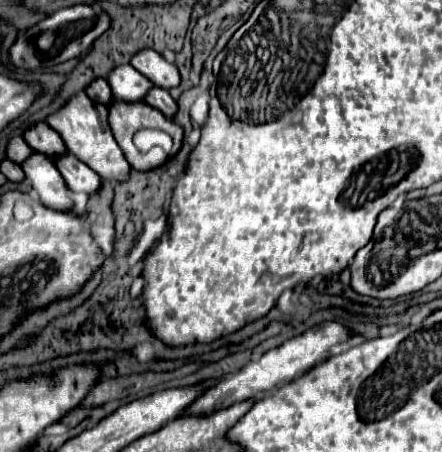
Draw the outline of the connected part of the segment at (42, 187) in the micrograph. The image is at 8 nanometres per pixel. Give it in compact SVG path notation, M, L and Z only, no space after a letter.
M33 152L25 164L21 164L25 176L29 178L39 200L55 210L71 210L73 202L67 196L65 180L55 168L53 160L41 152Z

